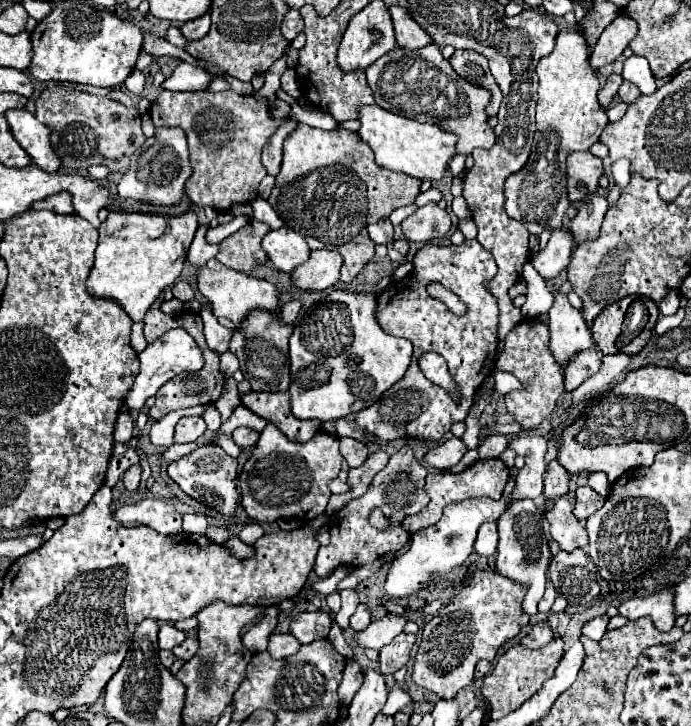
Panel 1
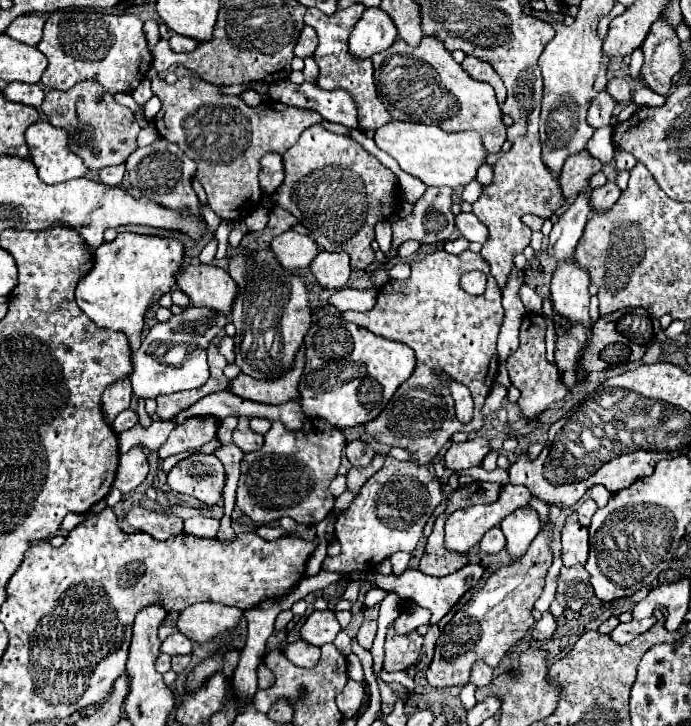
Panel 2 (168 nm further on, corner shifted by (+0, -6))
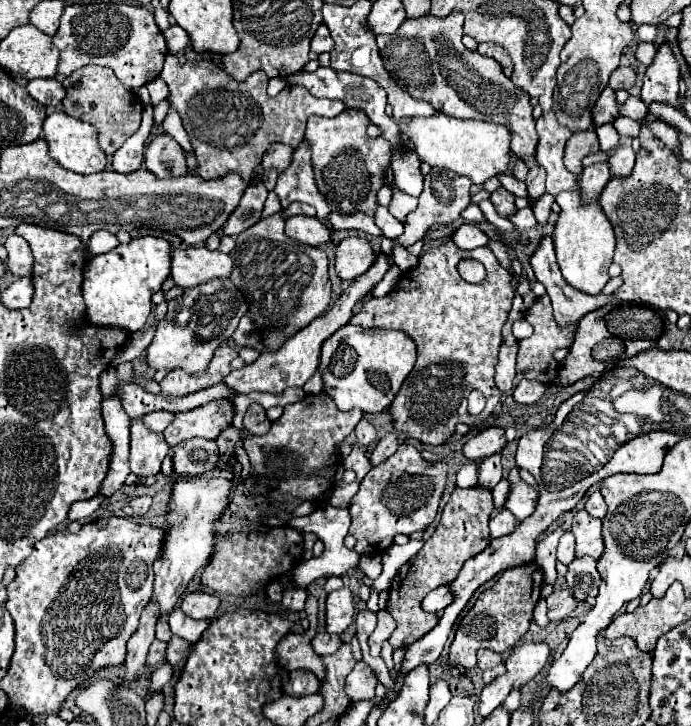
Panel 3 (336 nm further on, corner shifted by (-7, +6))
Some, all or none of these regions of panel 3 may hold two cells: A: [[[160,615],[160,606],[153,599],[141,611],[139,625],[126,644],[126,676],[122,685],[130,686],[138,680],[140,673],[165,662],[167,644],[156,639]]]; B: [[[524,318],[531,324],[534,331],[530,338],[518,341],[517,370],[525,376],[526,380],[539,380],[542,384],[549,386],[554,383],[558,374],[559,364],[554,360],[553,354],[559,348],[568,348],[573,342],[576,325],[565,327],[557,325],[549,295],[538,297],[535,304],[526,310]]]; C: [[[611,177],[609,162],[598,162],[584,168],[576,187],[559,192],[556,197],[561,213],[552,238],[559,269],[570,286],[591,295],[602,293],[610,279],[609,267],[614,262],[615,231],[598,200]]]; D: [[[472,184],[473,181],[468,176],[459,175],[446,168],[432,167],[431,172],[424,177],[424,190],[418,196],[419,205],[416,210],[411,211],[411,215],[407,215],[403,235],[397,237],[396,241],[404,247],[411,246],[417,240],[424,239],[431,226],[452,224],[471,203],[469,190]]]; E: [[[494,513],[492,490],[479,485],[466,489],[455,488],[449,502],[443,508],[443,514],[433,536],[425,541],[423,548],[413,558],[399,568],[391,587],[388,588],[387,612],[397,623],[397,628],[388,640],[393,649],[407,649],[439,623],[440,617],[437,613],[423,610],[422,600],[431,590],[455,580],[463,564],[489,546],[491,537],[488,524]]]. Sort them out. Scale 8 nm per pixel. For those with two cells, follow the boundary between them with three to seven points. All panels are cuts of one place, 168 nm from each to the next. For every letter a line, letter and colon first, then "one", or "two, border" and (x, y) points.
A: two, border (156, 639), (150, 644), (146, 653), (144, 664), (148, 668)
B: one
C: two, border (577, 186), (580, 188), (581, 199), (584, 202), (597, 199)
D: one
E: one

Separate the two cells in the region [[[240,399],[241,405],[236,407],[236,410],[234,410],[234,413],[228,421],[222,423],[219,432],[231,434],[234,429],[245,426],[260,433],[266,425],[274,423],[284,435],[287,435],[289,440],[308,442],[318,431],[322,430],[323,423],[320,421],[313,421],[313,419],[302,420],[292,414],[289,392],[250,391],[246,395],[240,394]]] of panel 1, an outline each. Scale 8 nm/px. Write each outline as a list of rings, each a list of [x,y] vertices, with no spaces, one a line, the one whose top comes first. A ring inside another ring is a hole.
[[[250,391],[246,395],[240,394],[240,399],[241,405],[274,423],[291,441],[308,442],[322,430],[323,423],[320,421],[302,420],[292,414],[289,392]]]
[[[240,405],[236,407],[236,410],[234,410],[234,413],[229,420],[222,423],[219,432],[231,434],[234,429],[240,426],[245,426],[260,433],[268,424],[268,421],[264,420],[264,418],[261,418],[260,416],[257,416],[251,410],[248,410],[245,405]]]

